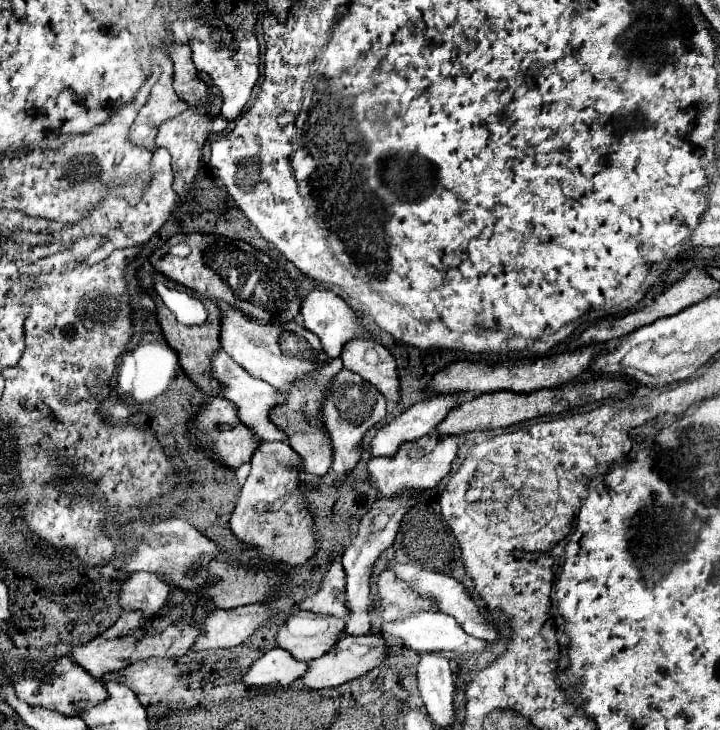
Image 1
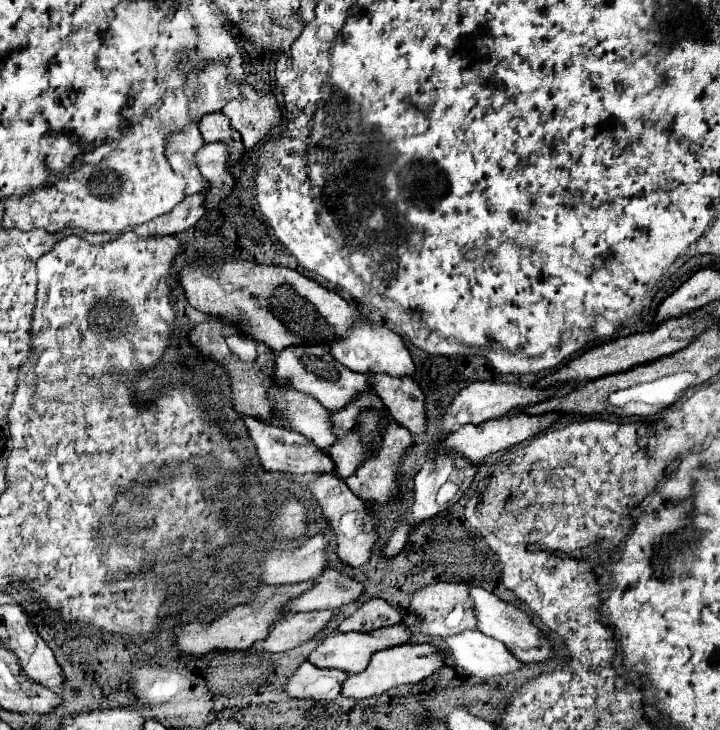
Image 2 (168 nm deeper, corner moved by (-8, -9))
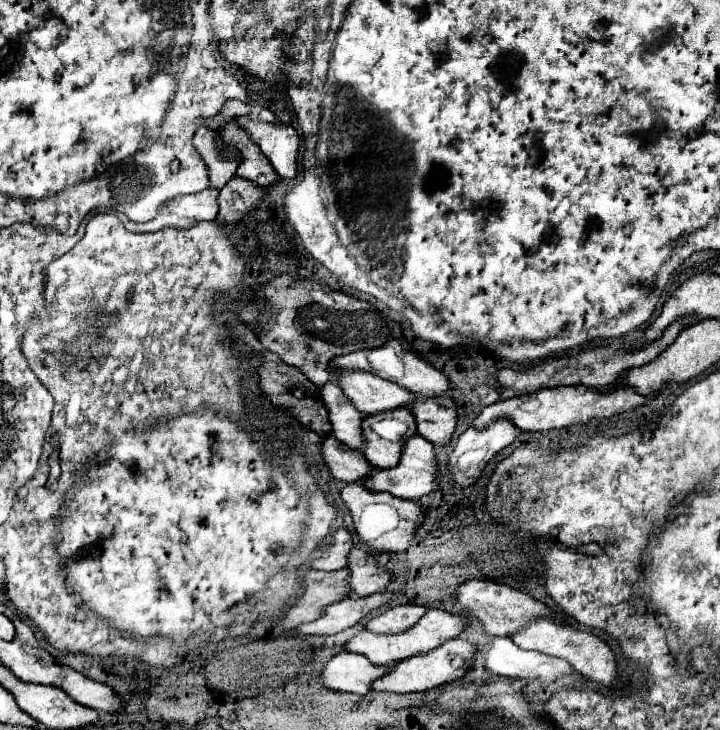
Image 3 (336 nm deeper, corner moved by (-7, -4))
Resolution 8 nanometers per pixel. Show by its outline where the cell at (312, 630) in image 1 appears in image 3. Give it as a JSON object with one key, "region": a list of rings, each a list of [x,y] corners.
{"region":[[[428,609],[428,613],[420,619],[420,623],[416,623],[412,629],[408,629],[404,633],[378,635],[378,633],[372,633],[372,631],[364,629],[354,639],[350,639],[344,645],[344,649],[368,657],[374,665],[388,665],[388,663],[396,663],[400,659],[410,659],[412,655],[428,653],[434,647],[438,647],[440,643],[446,643],[448,639],[460,637],[460,633],[466,625],[468,625],[468,619],[464,619],[464,615],[454,615],[454,613],[448,613],[448,611],[442,611],[442,609]]]}

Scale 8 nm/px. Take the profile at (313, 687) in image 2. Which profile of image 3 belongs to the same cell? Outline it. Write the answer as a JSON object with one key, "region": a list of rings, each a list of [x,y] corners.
{"region":[[[342,651],[332,661],[326,663],[322,671],[322,681],[332,691],[350,691],[366,695],[372,689],[372,683],[388,671],[386,667],[372,665],[364,655]]]}

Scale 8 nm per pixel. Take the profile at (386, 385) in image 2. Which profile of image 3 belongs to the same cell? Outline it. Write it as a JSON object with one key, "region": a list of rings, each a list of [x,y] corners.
{"region":[[[430,397],[416,399],[410,407],[418,423],[418,433],[438,447],[446,447],[452,439],[452,433],[458,423],[456,403],[452,397]]]}

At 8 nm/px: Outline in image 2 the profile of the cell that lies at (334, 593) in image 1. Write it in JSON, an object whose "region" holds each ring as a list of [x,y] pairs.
{"region":[[[371,598],[365,600],[351,616],[343,618],[337,626],[337,630],[359,630],[359,632],[369,632],[375,628],[391,626],[401,620],[401,612],[389,606],[381,598]]]}

